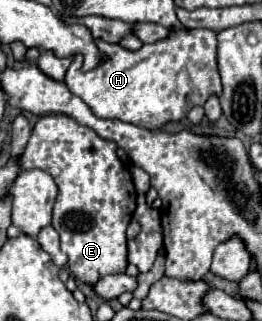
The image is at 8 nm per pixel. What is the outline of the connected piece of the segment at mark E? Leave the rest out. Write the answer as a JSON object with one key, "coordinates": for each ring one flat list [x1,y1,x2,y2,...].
{"coordinates":[[47,115,41,117,27,143,25,155,21,159,23,169,43,169,57,183,57,197,53,205,53,227,61,237,61,251,69,257,67,269,75,279,85,285,95,285,101,277,111,273,125,273,127,267,127,239,125,229,135,211,135,187,129,169,117,157,117,143,101,139,93,129,79,125,67,115]]}

